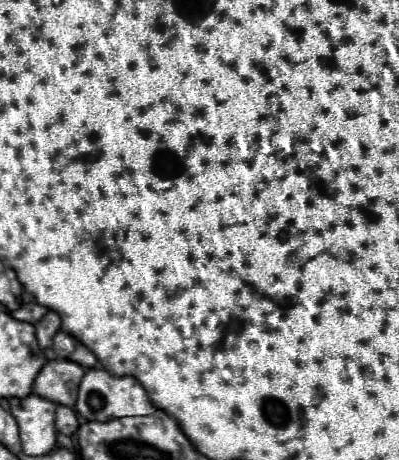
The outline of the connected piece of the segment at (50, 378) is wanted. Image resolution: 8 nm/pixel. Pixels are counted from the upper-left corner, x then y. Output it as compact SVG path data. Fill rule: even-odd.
M49 360L33 384L33 394L73 408L85 368L71 360Z

